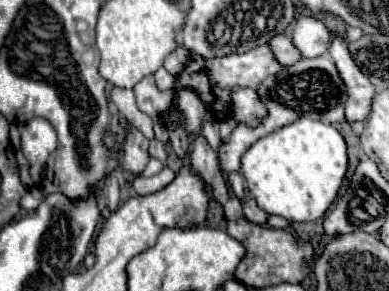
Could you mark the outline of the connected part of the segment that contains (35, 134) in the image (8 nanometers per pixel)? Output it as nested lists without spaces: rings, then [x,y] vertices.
[[[31,118],[21,130],[21,152],[31,164],[31,178],[39,184],[45,176],[45,162],[57,148],[57,134],[47,118]]]

